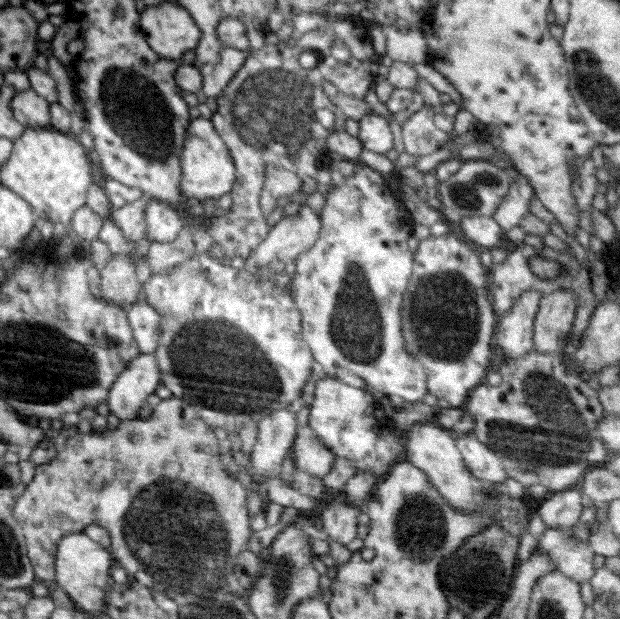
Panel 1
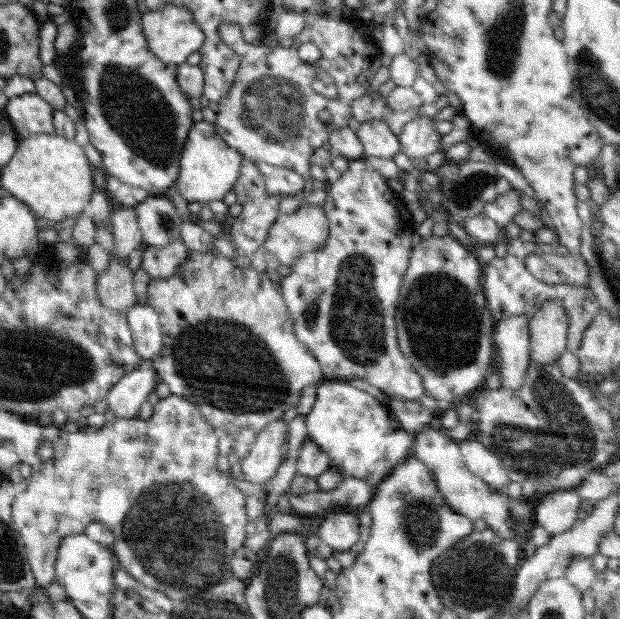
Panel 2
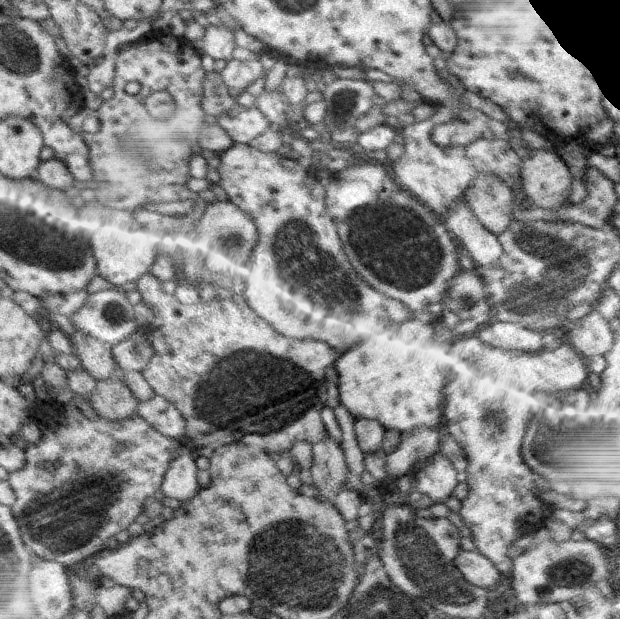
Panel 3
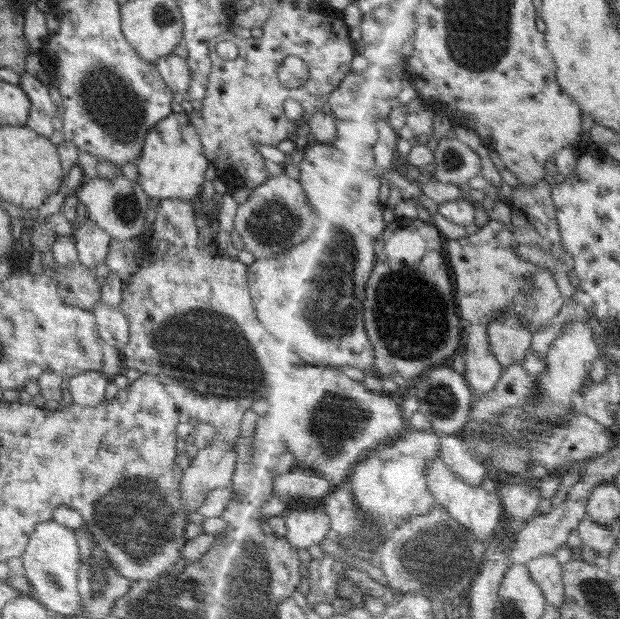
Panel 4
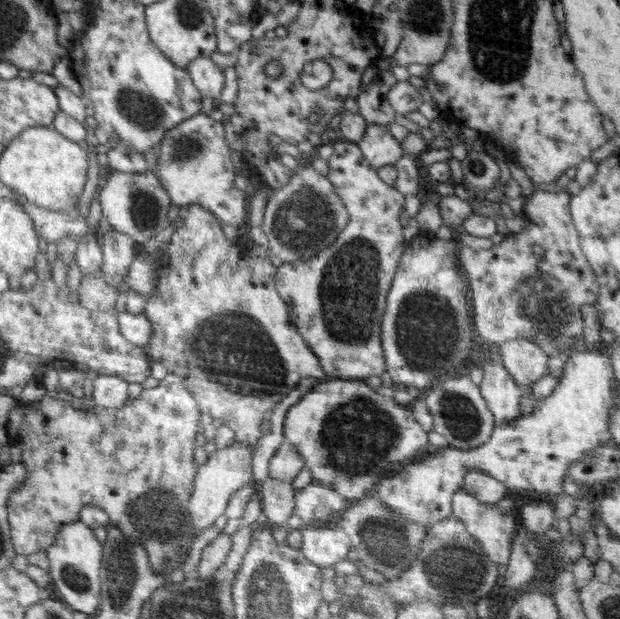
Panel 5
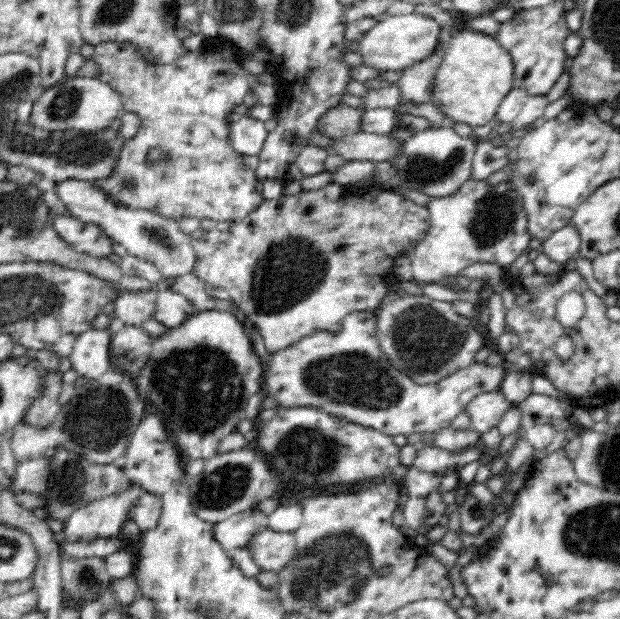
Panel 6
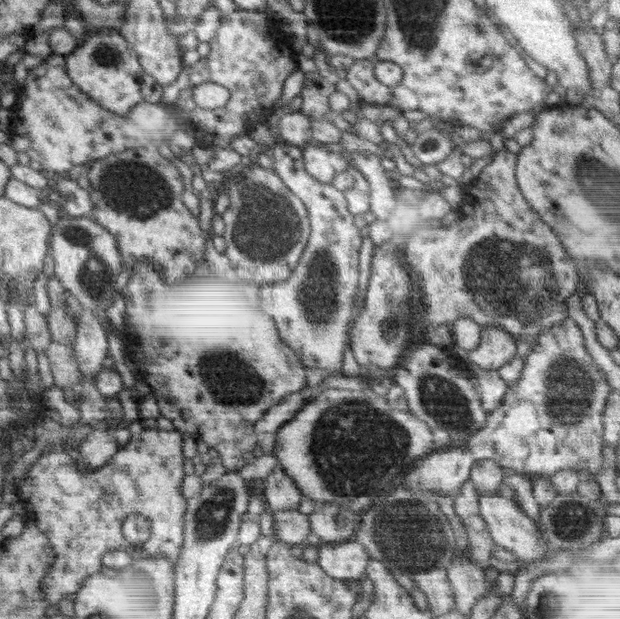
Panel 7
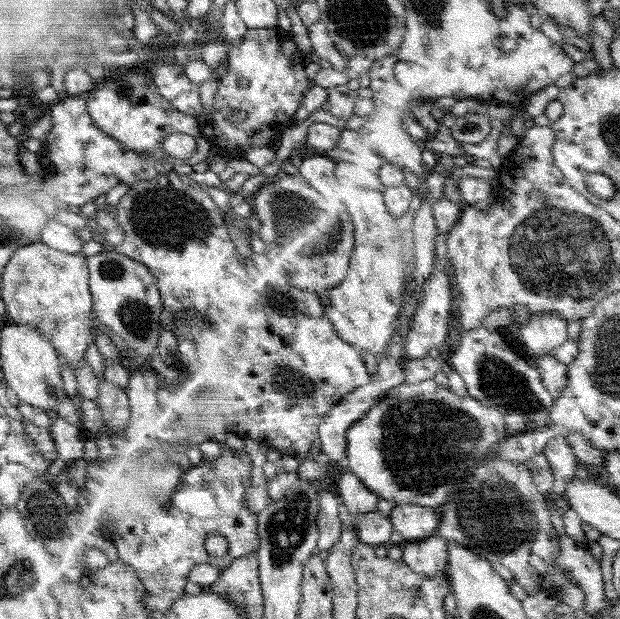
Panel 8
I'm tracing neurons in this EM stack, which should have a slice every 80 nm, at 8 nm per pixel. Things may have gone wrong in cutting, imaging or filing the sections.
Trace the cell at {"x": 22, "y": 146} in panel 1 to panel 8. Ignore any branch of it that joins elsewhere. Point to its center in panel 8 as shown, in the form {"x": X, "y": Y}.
{"x": 42, "y": 287}

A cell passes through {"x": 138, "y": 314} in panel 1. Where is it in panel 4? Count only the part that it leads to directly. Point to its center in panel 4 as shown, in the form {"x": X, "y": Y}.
{"x": 114, "y": 327}

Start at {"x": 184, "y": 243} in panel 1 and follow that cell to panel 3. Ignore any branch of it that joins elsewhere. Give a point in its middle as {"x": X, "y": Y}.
{"x": 132, "y": 354}

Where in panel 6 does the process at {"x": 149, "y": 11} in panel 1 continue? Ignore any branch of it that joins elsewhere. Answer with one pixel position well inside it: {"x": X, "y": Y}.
{"x": 615, "y": 215}

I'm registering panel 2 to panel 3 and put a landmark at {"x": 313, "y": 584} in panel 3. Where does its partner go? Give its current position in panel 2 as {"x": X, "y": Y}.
{"x": 179, "y": 559}

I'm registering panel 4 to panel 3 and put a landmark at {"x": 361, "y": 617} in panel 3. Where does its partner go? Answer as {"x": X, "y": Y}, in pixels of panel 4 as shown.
{"x": 162, "y": 600}

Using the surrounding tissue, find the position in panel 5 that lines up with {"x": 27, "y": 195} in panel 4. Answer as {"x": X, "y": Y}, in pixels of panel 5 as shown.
{"x": 52, "y": 194}

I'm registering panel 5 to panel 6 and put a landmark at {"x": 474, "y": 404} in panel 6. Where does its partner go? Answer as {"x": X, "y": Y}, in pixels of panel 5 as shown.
{"x": 372, "y": 166}

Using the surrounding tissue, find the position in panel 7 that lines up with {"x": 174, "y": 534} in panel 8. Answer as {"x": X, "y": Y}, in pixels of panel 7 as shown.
{"x": 95, "y": 514}

